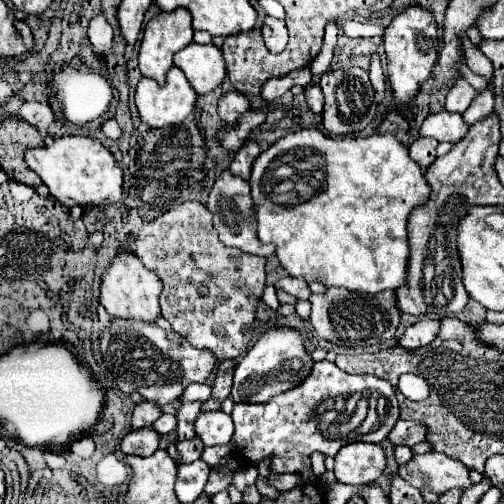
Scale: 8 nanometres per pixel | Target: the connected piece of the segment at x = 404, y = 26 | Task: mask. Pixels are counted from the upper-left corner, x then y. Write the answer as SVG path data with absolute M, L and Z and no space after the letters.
M409 6L401 14L397 14L393 22L385 28L383 46L387 54L387 74L391 80L393 96L401 102L409 102L421 88L421 82L429 78L431 68L437 62L439 28L433 14L423 6Z

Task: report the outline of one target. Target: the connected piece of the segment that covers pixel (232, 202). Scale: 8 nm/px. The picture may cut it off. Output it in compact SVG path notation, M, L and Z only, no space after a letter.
M225 170L211 188L207 208L213 214L213 228L219 232L219 240L223 244L241 248L247 254L255 254L255 256L263 256L263 258L273 254L273 246L263 246L257 240L257 234L253 232L253 200L251 200L251 192L249 192L249 182L245 182L239 176L233 176L229 170Z

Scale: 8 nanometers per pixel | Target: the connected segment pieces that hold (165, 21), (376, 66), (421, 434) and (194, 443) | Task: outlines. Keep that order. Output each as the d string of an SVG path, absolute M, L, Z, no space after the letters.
M177 8L173 12L159 12L155 18L151 18L145 26L141 48L139 48L139 70L143 76L153 78L157 82L165 82L165 74L173 66L173 54L187 44L193 42L193 28L191 28L191 16L185 8Z
M373 54L373 56L371 56L369 80L371 80L371 84L373 84L375 92L383 92L383 90L385 90L385 76L383 76L383 70L381 70L381 60L379 60L379 54Z
M397 420L393 430L389 432L391 444L403 444L403 446L415 446L425 440L425 426L421 422L413 420Z
M189 438L185 442L177 442L177 450L179 450L179 464L189 464L201 456L203 444L197 438Z

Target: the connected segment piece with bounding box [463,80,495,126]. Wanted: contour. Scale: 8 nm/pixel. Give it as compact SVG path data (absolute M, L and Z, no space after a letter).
M487 82L487 88L477 92L475 100L471 102L471 106L467 108L467 112L463 114L463 120L467 126L475 124L477 120L483 120L483 116L489 116L489 112L493 112L493 104L495 104L495 94L493 94L493 82Z

